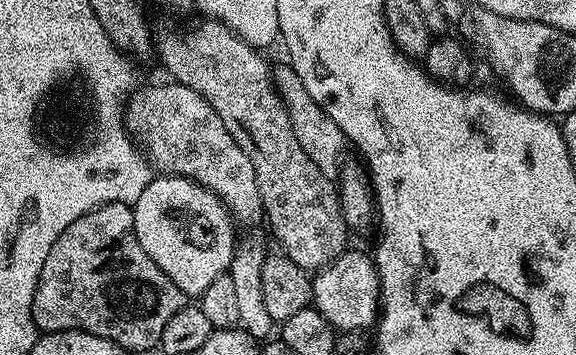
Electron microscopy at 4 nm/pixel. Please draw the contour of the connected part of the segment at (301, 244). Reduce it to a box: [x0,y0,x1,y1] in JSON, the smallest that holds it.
[154,18,350,274]

